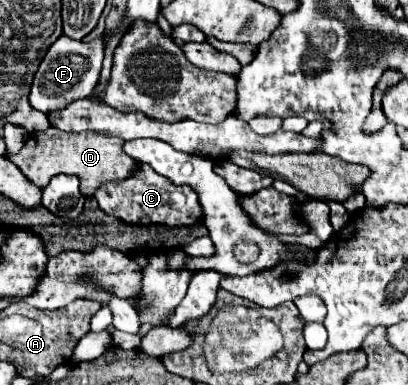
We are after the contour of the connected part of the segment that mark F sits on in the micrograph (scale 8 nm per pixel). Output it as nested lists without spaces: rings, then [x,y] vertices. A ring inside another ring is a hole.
[[[107,33],[99,35],[93,41],[75,41],[67,35],[61,35],[49,47],[45,59],[39,65],[39,71],[35,73],[31,95],[29,95],[31,105],[39,111],[51,113],[51,111],[63,109],[67,103],[71,103],[75,99],[89,97],[99,81],[99,71],[101,71],[105,47],[107,47]]]

